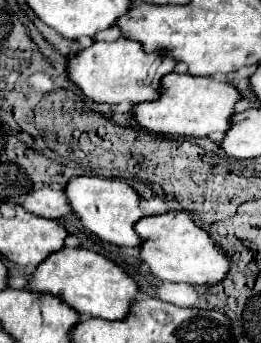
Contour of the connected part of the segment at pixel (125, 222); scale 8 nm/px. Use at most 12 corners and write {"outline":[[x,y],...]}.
{"outline":[[77,177],[65,195],[81,223],[117,247],[139,247],[145,213],[131,185]]}

